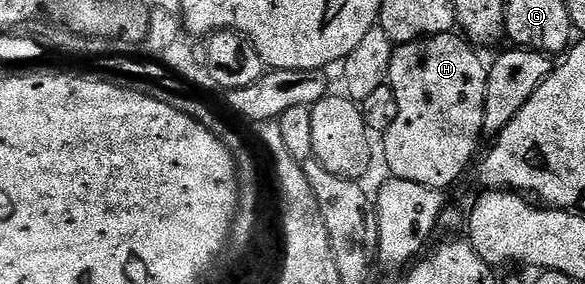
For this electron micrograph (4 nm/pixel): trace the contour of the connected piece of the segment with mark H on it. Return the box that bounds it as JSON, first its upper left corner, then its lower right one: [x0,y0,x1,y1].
[382,35,488,191]

